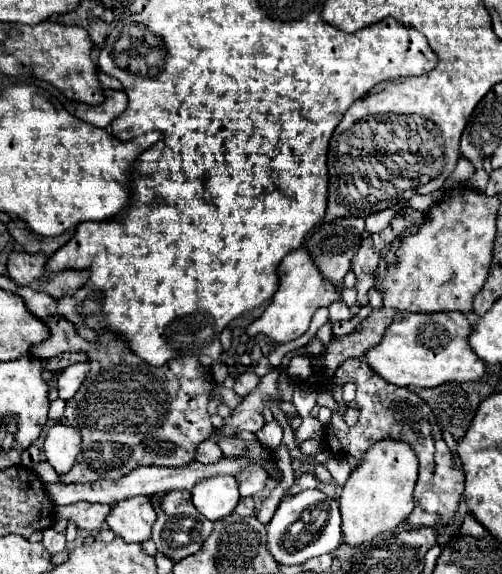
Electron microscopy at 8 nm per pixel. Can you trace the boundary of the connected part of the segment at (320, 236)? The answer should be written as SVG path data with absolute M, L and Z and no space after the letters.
M338 218L332 224L318 226L318 230L306 240L312 260L336 286L350 272L350 262L360 246L364 232L362 218Z

